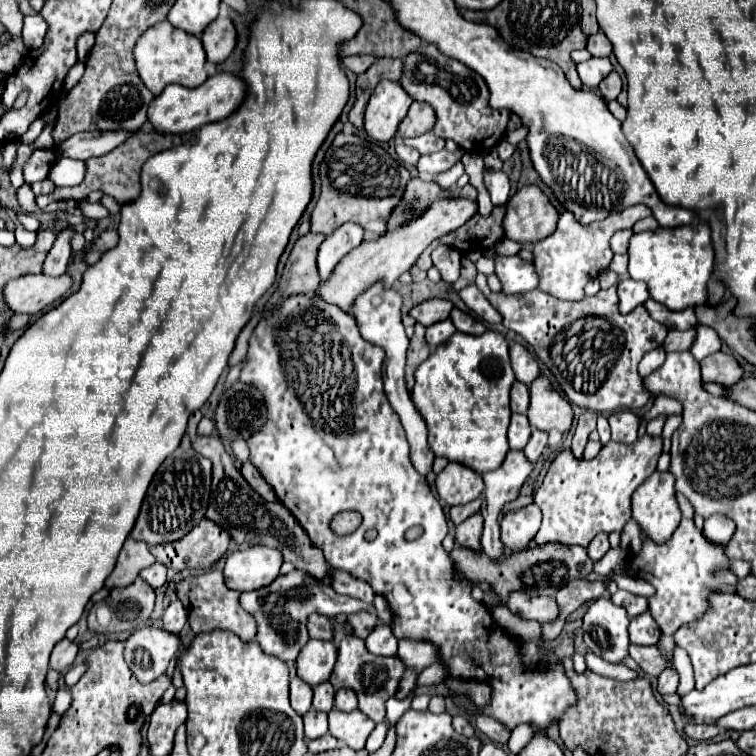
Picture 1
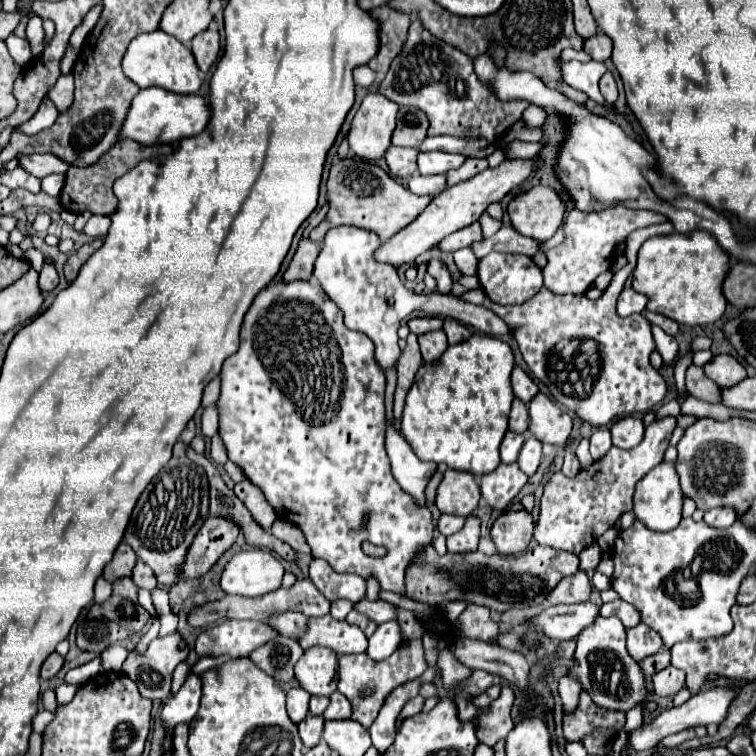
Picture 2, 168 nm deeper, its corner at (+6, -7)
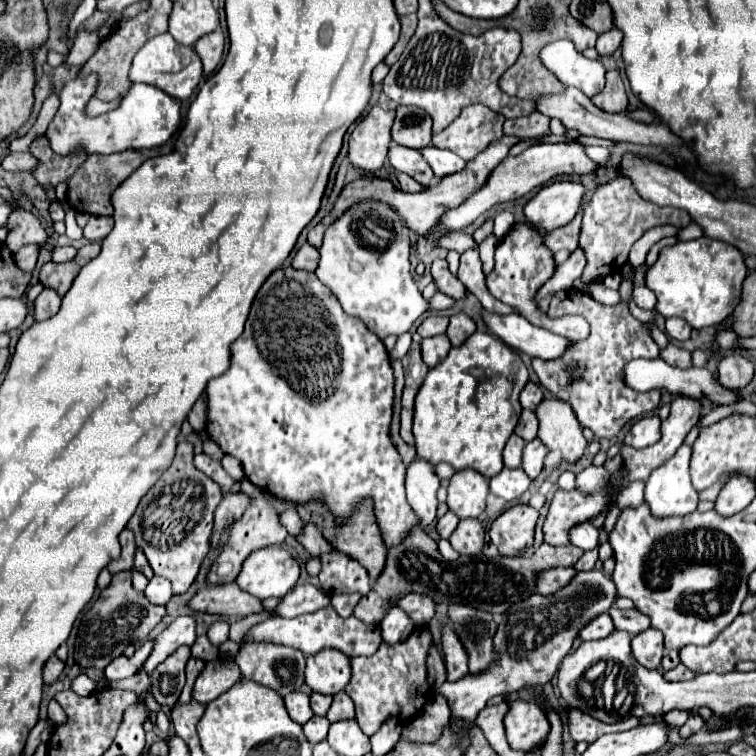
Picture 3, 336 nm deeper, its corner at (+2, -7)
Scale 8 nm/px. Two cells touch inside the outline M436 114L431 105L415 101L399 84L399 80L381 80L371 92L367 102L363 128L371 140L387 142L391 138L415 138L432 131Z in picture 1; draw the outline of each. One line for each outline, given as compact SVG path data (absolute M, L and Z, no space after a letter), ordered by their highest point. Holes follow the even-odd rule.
M381 80L367 102L363 128L371 140L387 142L396 138L397 128L414 99L399 84L399 80Z
M413 101L405 118L397 128L397 139L415 138L432 131L435 126L436 114L431 105L422 101Z

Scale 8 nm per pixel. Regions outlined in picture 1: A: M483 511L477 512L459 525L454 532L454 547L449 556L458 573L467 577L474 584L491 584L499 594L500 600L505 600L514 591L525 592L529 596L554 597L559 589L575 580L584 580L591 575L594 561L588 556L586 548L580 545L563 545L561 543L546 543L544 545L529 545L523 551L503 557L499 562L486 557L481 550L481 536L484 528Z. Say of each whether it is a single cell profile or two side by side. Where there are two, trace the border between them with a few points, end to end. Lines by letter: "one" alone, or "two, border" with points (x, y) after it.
A: two, border (454, 542), (466, 546), (474, 552), (481, 552)

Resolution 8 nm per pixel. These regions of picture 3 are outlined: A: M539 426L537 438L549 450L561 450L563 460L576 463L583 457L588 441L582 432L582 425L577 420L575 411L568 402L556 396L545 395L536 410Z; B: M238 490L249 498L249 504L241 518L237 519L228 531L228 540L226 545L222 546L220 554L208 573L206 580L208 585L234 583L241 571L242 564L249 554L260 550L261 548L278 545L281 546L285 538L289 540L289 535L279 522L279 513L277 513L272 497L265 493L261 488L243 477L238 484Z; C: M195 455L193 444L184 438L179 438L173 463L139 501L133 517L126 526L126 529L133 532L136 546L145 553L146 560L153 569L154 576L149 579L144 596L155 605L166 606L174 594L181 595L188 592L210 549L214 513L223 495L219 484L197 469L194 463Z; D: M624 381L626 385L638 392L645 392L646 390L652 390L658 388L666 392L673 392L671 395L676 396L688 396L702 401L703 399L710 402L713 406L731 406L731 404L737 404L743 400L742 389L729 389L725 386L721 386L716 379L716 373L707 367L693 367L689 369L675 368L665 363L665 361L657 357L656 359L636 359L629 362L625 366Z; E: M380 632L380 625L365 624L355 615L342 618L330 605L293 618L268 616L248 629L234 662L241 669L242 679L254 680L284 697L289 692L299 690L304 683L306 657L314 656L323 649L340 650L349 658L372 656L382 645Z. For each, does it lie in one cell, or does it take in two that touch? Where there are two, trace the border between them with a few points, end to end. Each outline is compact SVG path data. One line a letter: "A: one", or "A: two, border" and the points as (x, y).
A: one
B: one
C: two, border (154, 575), (157, 574), (164, 577), (171, 585), (171, 590), (174, 593)
D: one
E: two, border (242, 645), (248, 642), (281, 644), (298, 649), (306, 656)

